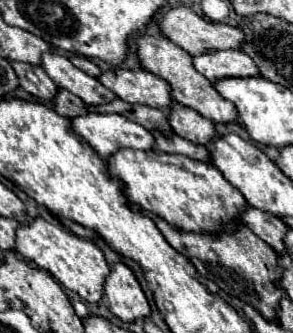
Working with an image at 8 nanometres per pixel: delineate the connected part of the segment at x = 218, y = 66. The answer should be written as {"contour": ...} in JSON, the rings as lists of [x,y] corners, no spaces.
{"contour":[[[237,49],[227,51],[209,51],[193,57],[193,67],[207,77],[211,83],[223,77],[253,77],[259,75],[255,63],[249,55]]]}

